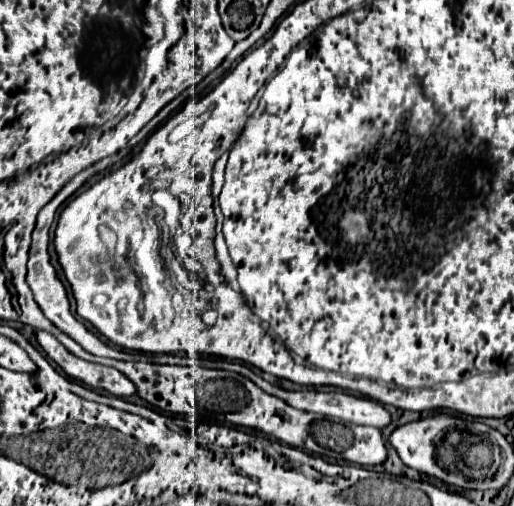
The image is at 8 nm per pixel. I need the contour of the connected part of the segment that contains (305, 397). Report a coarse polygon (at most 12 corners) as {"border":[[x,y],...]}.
{"border":[[208,355],[208,367],[236,371],[304,411],[354,425],[386,427],[382,403],[342,391],[284,391],[238,361]]}

